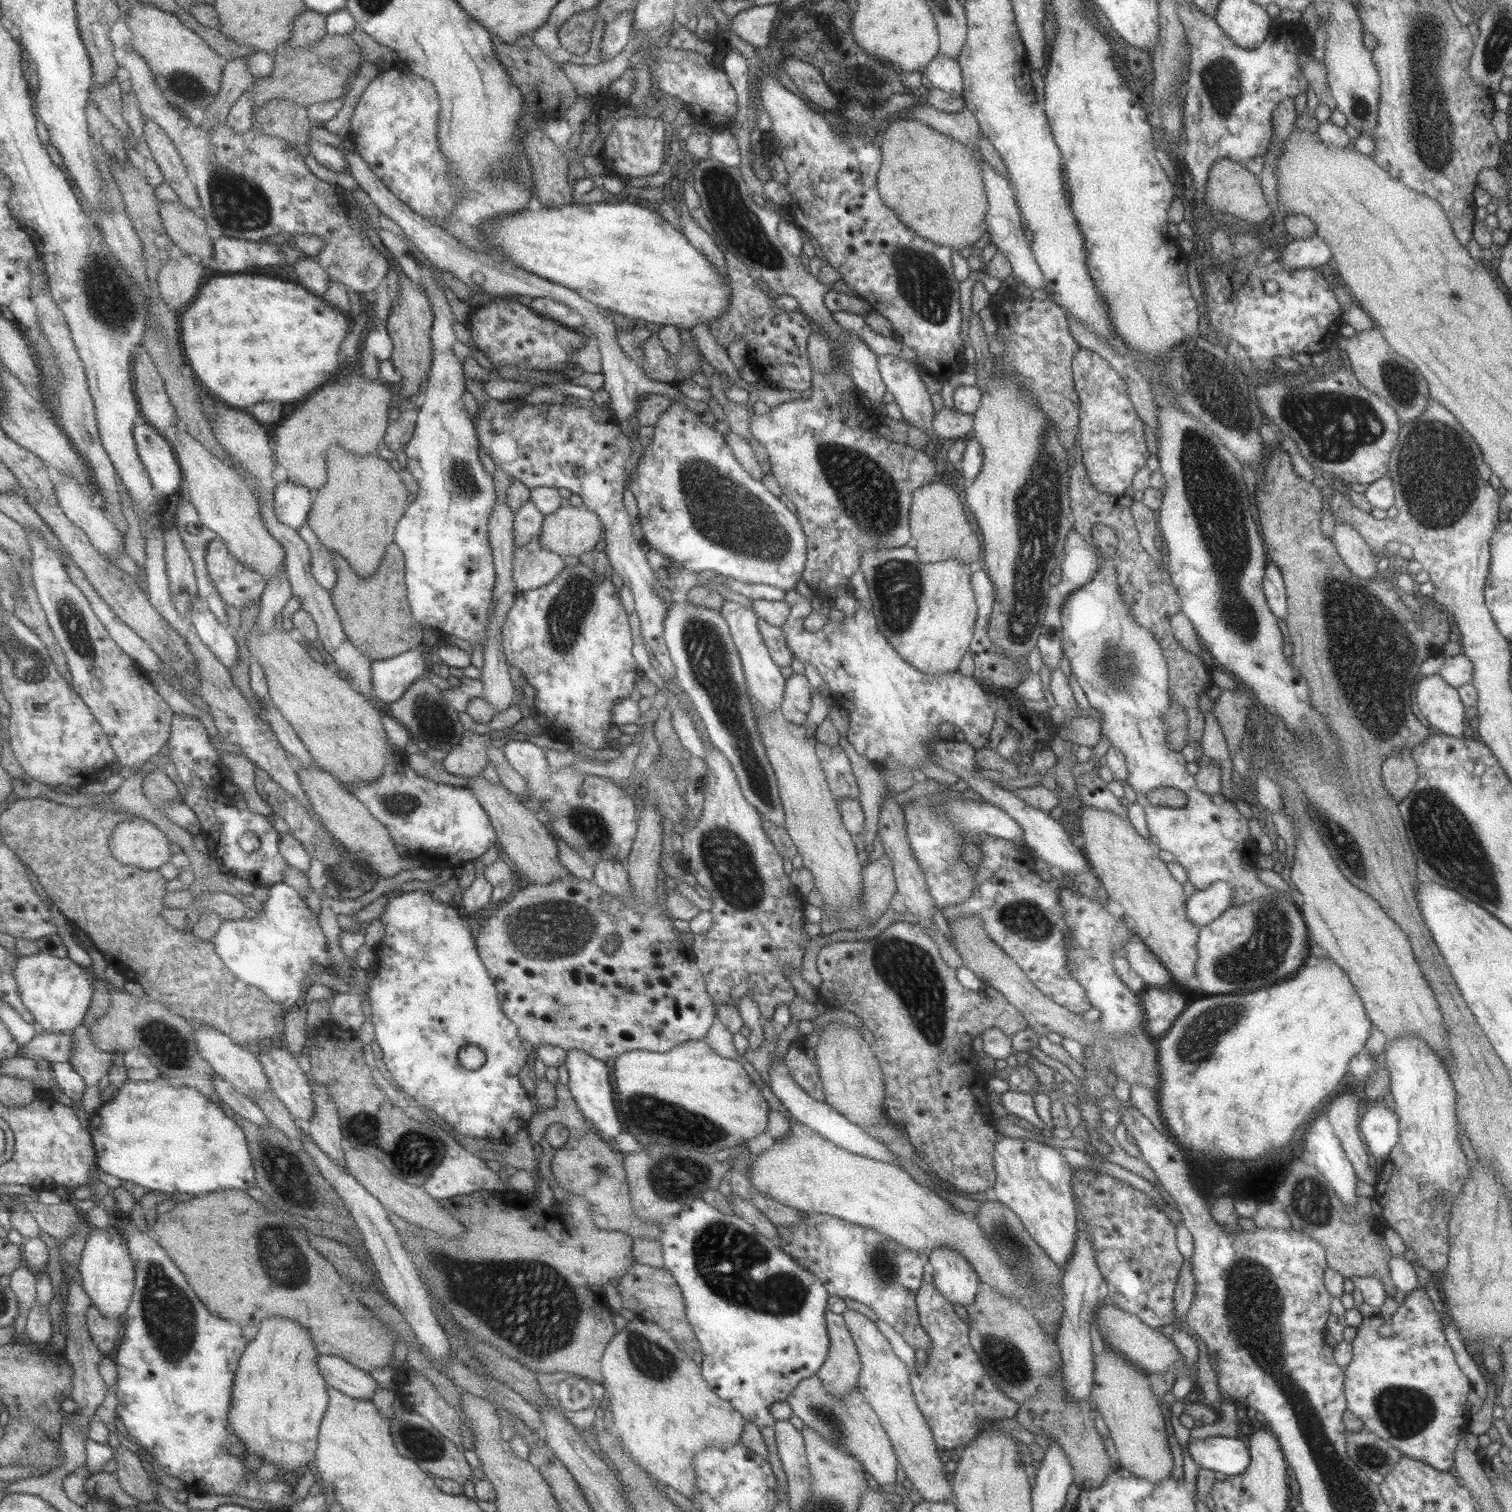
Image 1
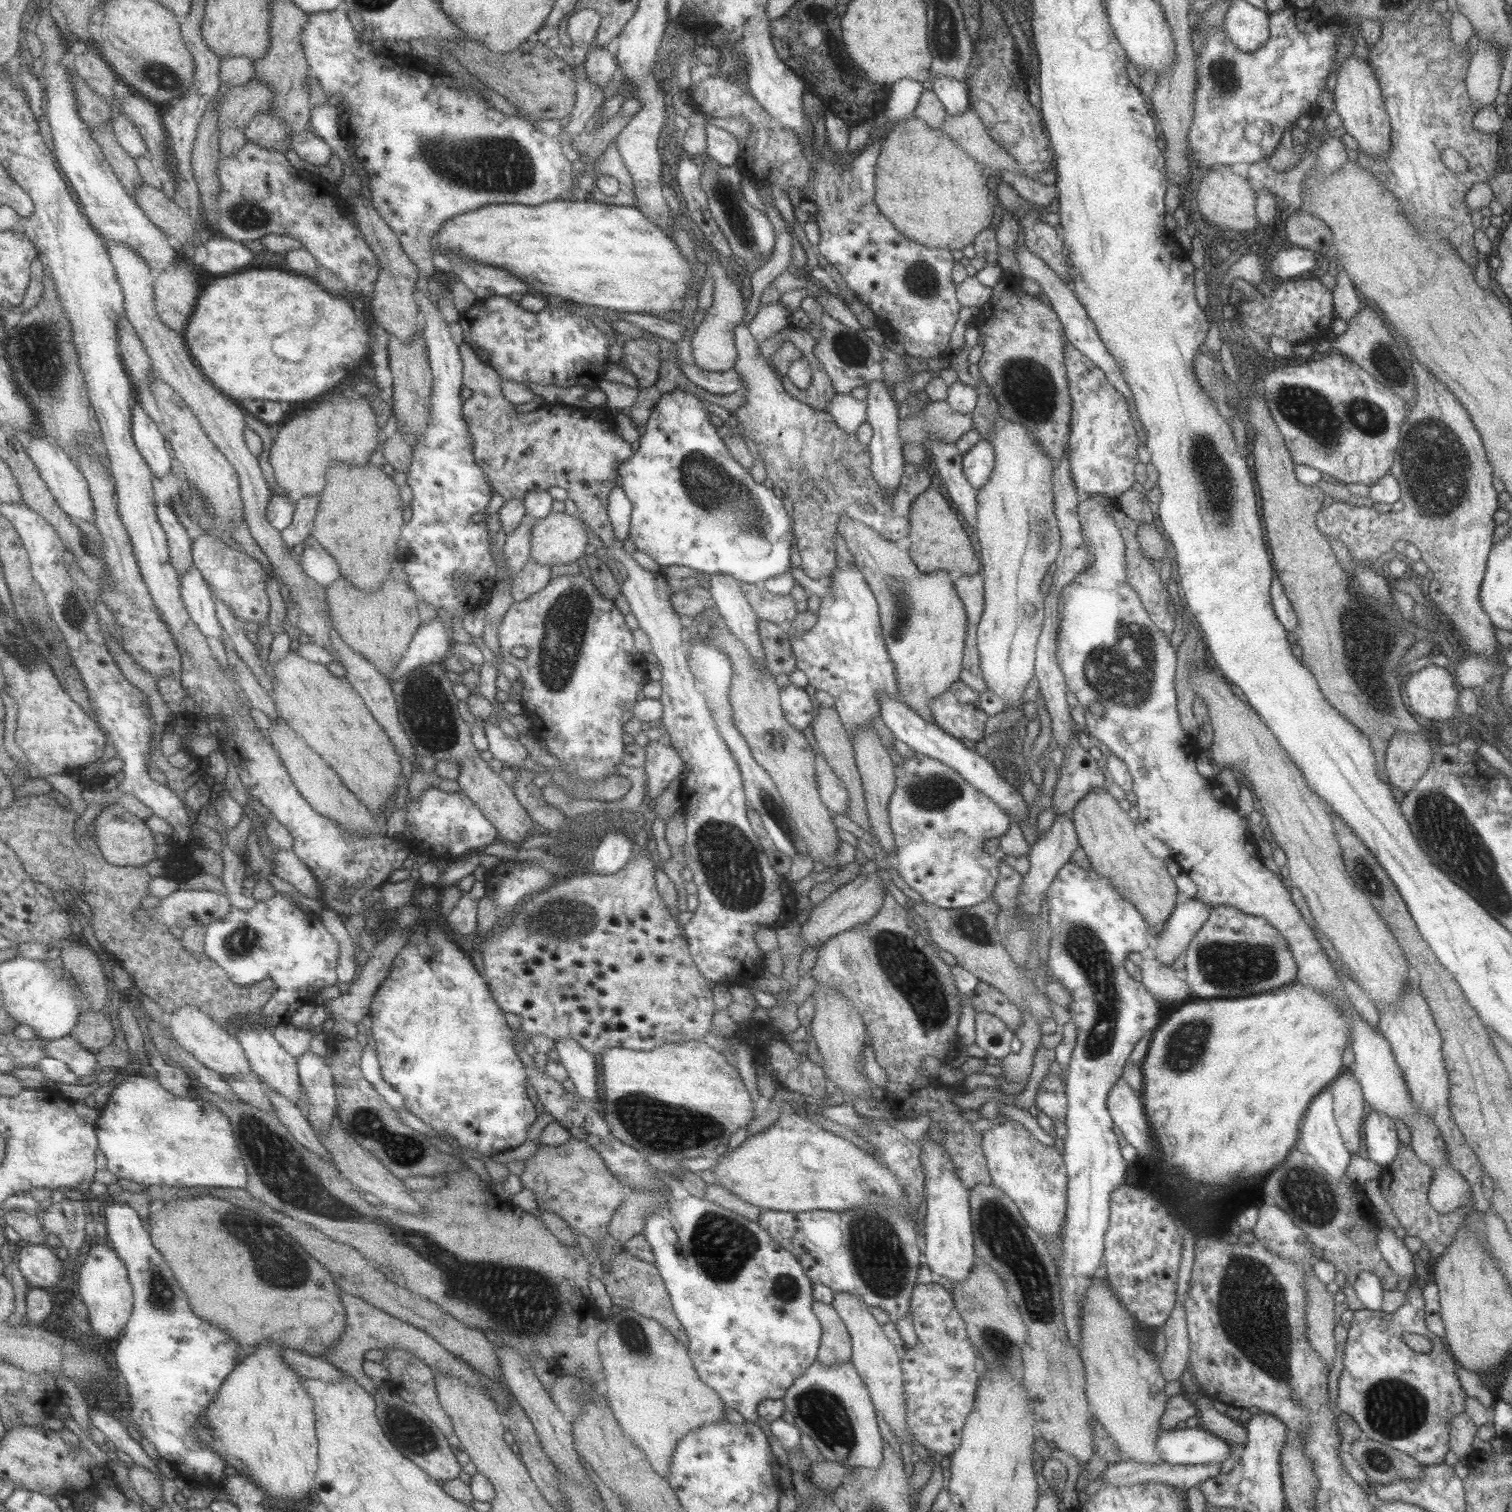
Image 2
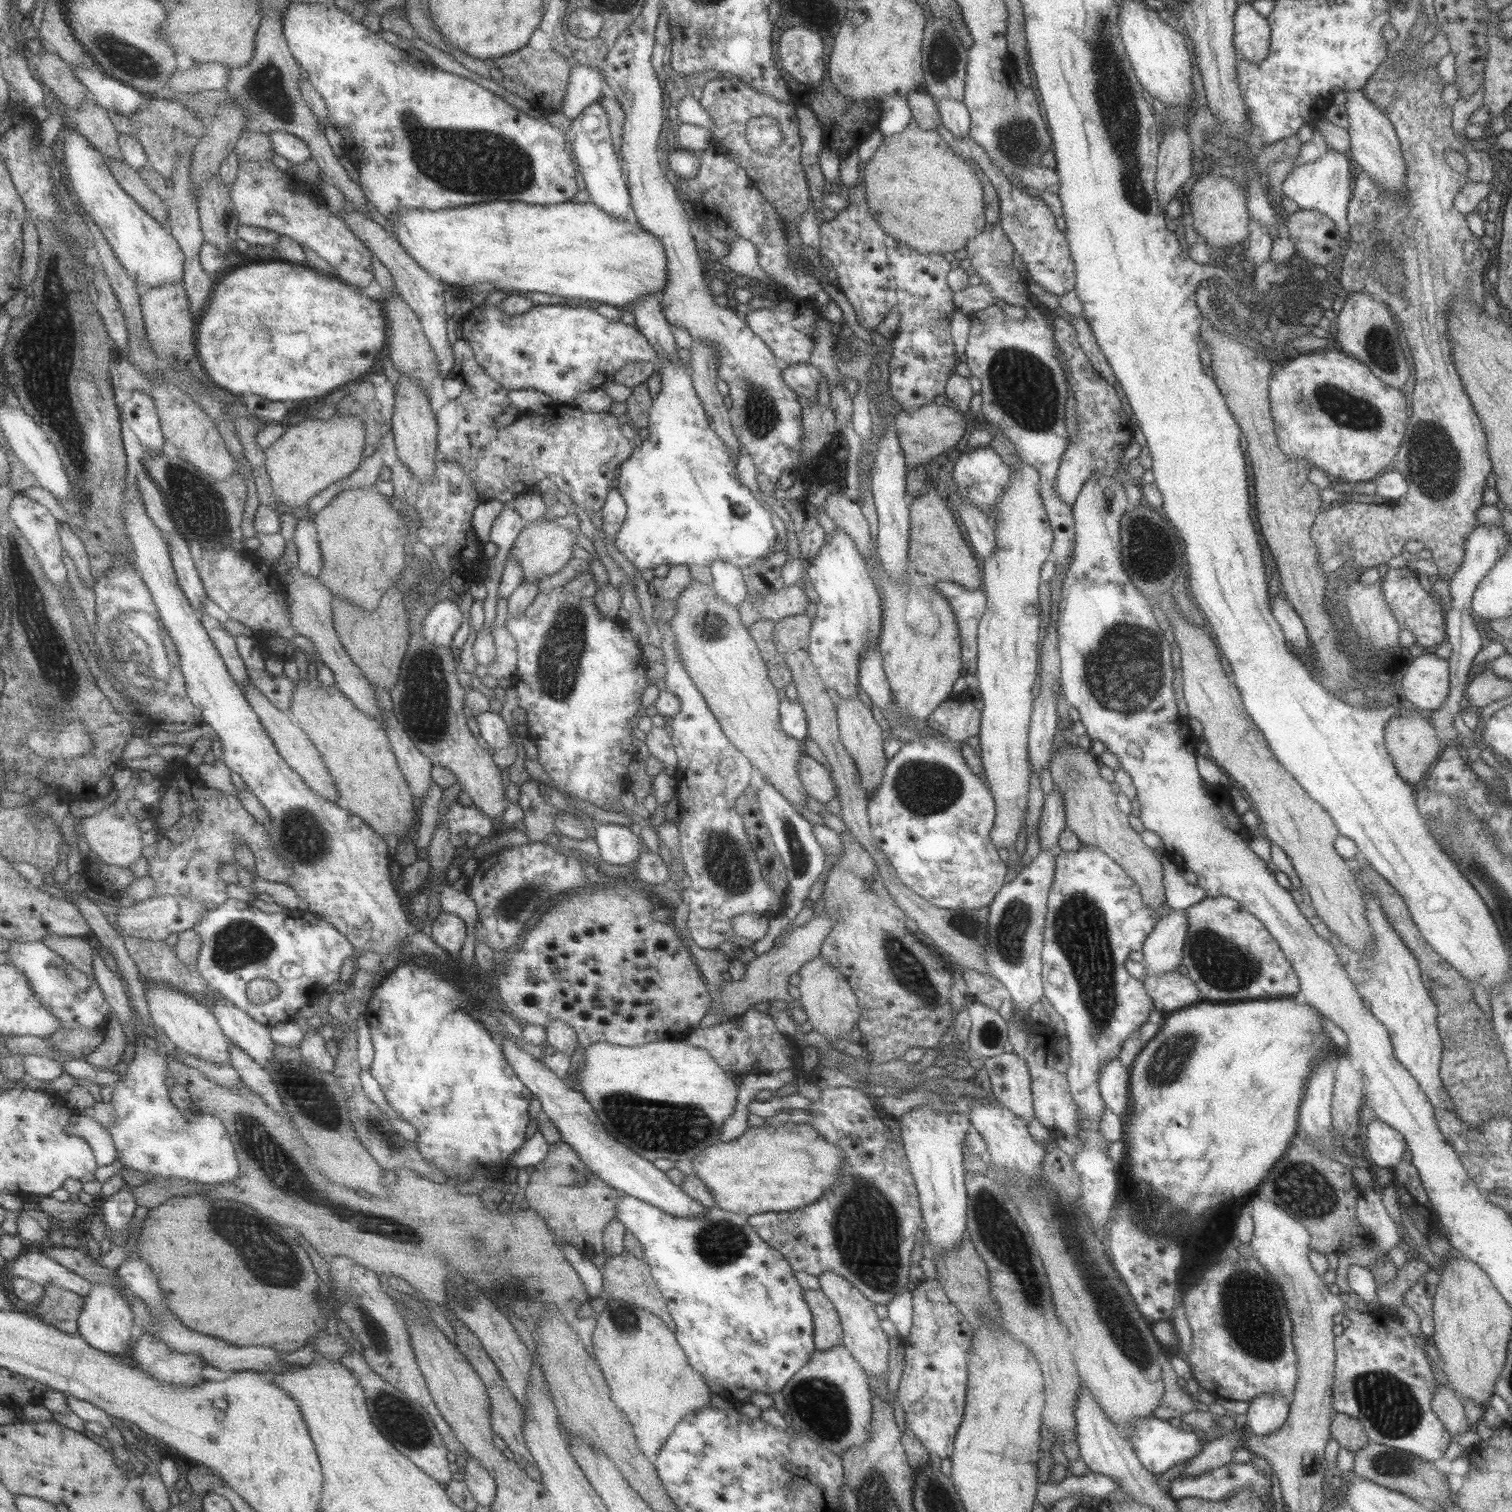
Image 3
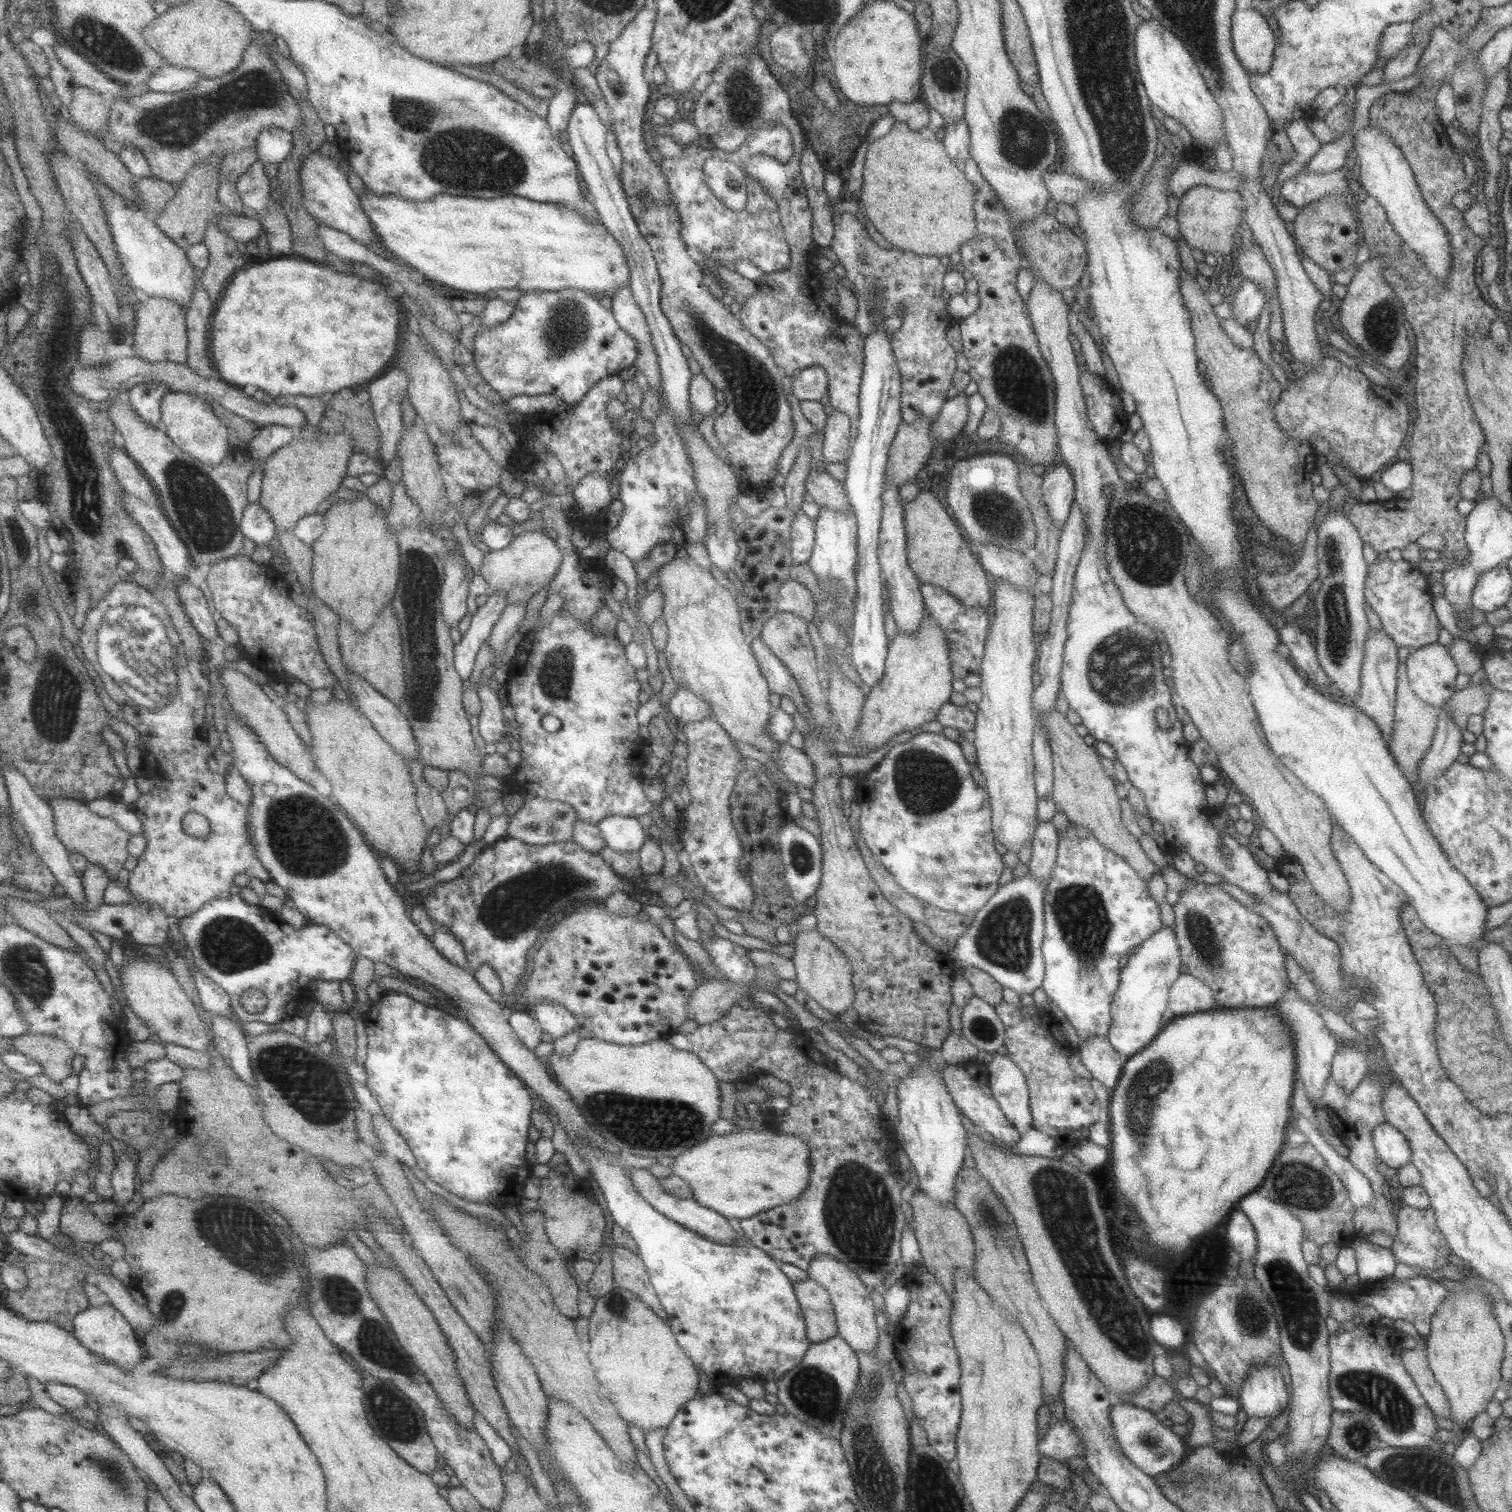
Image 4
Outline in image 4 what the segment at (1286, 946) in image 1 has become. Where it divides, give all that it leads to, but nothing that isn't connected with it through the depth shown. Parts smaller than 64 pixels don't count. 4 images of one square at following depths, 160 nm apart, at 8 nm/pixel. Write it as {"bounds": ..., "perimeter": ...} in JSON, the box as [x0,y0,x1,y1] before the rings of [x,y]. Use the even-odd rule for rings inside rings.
{"bounds":[1171,877,1292,1008],"perimeter":[[[1187,877],[1184,880],[1184,889],[1177,902],[1172,905],[1174,924],[1171,927],[1179,946],[1180,964],[1187,967],[1190,976],[1197,978],[1213,992],[1213,998],[1219,1006],[1223,1004],[1227,1008],[1269,1008],[1275,1005],[1287,990],[1291,990],[1292,985],[1283,965],[1285,957],[1269,923],[1259,913],[1245,908],[1231,898],[1219,885],[1204,884]]]}

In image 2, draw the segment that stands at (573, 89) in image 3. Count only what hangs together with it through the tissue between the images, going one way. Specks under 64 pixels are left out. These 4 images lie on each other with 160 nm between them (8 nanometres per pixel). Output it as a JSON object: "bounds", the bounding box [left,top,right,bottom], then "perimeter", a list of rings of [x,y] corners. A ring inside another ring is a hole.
{"bounds":[581,47,618,89],"perimeter":[[[594,47],[589,50],[581,67],[588,81],[603,89],[611,80],[613,71],[618,67],[617,65],[618,59],[610,54],[607,48]]]}

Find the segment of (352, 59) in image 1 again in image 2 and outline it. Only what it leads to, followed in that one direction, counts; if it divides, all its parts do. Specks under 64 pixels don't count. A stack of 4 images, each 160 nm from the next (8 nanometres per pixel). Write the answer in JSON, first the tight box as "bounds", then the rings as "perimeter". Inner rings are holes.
{"bounds":[218,80,274,133],"perimeter":[[[262,80],[229,89],[218,106],[221,133],[233,127],[245,130],[259,114],[269,112],[273,101],[274,90]]]}

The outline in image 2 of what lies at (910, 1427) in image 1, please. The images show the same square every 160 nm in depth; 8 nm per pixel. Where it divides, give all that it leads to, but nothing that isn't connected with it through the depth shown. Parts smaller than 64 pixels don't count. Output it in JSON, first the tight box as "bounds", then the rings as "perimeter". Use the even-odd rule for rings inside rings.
{"bounds":[830,1292,913,1452],"perimeter":[[[834,1292],[830,1303],[843,1321],[850,1336],[851,1354],[849,1361],[870,1394],[874,1408],[881,1413],[883,1420],[889,1426],[889,1430],[897,1438],[897,1443],[905,1443],[912,1452],[910,1437],[913,1437],[913,1434],[909,1433],[909,1429],[905,1425],[900,1353],[895,1351],[893,1344],[883,1334],[881,1325],[870,1313],[870,1306],[867,1303],[846,1292]]]}

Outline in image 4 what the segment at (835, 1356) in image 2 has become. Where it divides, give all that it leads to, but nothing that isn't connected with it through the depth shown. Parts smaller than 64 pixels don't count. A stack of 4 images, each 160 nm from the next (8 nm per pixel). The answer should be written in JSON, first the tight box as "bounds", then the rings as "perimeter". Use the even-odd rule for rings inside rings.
{"bounds":[792,1277,837,1343],"perimeter":[[[811,1277],[792,1283],[806,1337],[818,1343],[837,1332],[836,1320],[828,1292]]]}

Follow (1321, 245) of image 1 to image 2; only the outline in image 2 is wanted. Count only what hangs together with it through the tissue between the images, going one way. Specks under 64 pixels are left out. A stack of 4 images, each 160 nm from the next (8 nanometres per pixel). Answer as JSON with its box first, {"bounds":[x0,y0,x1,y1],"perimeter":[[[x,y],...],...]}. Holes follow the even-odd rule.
{"bounds":[1268,246,1321,280],"perimeter":[[[1298,246],[1285,247],[1273,256],[1273,260],[1269,262],[1268,271],[1272,278],[1282,280],[1315,274],[1318,268],[1316,261],[1321,256],[1318,252],[1305,250]]]}

